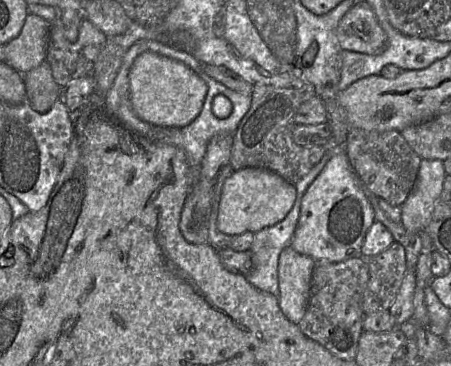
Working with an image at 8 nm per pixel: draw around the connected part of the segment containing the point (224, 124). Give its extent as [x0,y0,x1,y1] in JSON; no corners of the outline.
[143,71,252,182]

